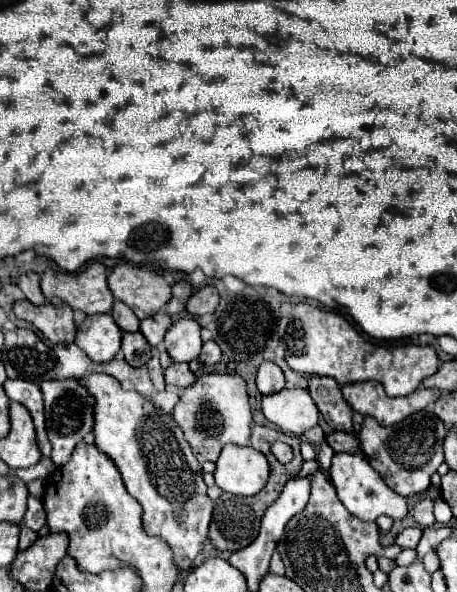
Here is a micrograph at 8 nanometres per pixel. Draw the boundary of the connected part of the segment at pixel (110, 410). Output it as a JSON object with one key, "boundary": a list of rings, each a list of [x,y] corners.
{"boundary":[[[86,374],[80,380],[96,398],[96,446],[114,460],[128,494],[140,502],[144,510],[142,528],[146,534],[166,540],[176,566],[184,572],[190,570],[208,536],[210,512],[214,506],[206,494],[202,466],[192,450],[188,450],[188,442],[182,440],[182,436],[174,436],[174,430],[178,428],[176,422],[170,416],[160,416],[158,410],[138,392],[124,390],[120,382],[108,374]]]}

